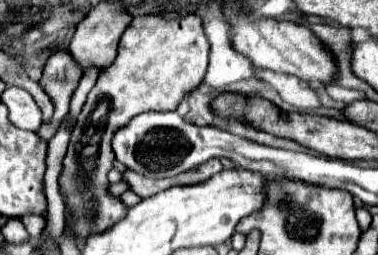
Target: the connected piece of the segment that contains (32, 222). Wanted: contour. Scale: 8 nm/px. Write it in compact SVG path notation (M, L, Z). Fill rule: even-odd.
M27 214L27 216L19 218L19 220L23 222L23 226L31 234L31 238L37 238L39 232L43 230L43 226L45 226L45 219L41 215Z

